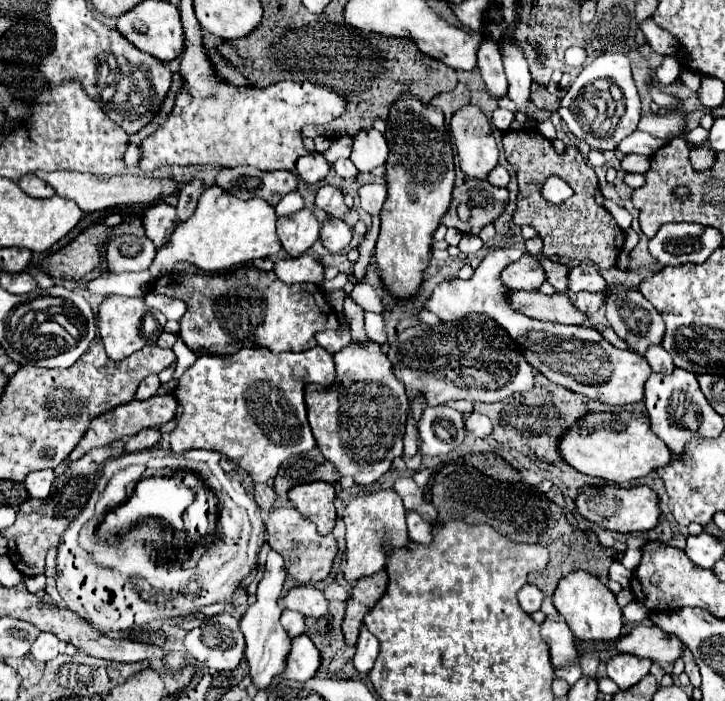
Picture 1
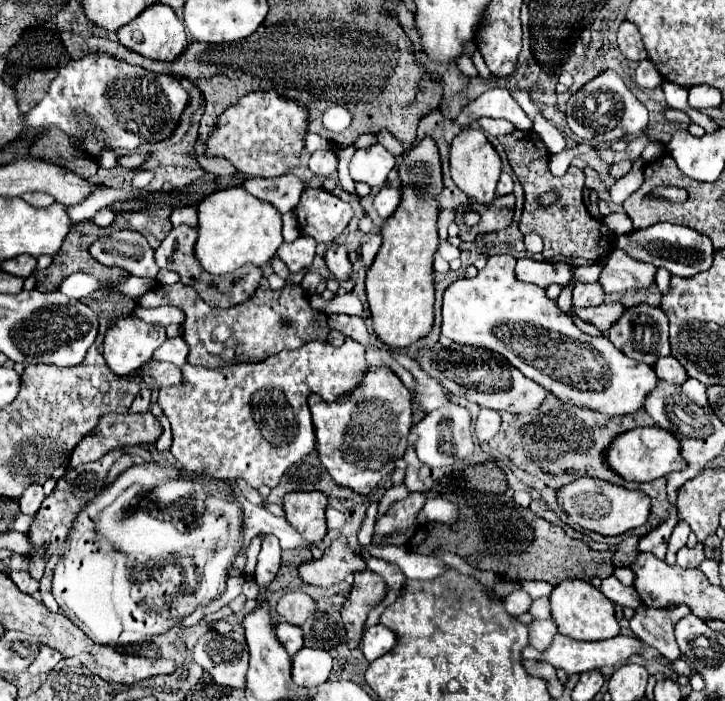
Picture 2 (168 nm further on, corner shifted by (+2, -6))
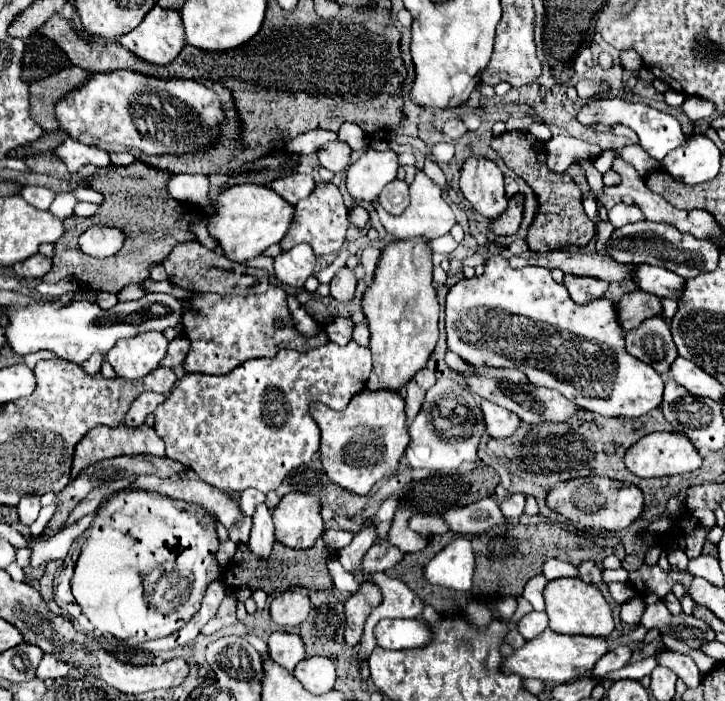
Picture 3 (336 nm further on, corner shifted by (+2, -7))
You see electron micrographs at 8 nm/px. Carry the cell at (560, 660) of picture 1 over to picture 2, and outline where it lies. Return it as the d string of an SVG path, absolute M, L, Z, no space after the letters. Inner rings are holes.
M534 619L528 625L528 633L530 645L536 647L538 651L544 651L548 647L548 641L552 641L552 637L558 633L558 629L552 619Z

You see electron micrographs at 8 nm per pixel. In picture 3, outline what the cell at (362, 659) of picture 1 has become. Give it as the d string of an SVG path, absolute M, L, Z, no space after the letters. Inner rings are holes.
M380 620L374 628L376 644L388 650L420 648L430 640L426 622L420 620Z

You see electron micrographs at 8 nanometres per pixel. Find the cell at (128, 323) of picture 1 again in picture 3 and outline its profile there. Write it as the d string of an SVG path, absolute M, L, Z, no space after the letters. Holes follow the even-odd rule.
M144 332L116 342L106 354L106 360L120 378L138 380L158 368L158 362L166 354L166 346L168 340L162 332Z

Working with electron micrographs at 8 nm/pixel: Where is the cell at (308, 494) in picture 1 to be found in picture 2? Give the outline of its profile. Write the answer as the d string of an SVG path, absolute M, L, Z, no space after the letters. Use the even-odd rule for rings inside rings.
M288 493L288 497L284 497L284 515L286 521L308 541L322 541L326 535L326 511L328 505L328 497L324 497L324 493Z

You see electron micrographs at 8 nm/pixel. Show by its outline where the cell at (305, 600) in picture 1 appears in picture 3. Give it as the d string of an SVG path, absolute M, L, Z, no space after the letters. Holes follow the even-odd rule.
M288 590L272 600L270 616L280 626L300 626L306 620L310 608L312 604L308 594L300 590Z

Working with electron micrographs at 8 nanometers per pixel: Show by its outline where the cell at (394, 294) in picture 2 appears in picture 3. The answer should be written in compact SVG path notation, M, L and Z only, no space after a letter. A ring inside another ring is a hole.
M412 238L412 242L392 240L380 254L378 266L374 270L372 284L362 294L362 312L370 328L370 350L372 350L372 374L368 378L368 388L380 390L404 390L408 380L426 366L438 342L438 300L432 286L432 246L424 238Z

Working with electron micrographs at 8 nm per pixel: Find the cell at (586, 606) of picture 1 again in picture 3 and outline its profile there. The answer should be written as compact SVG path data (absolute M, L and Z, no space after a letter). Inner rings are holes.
M558 578L550 580L546 590L546 614L550 618L550 628L558 634L582 634L582 636L610 636L614 630L614 618L608 602L600 590L592 584L586 584L580 578Z

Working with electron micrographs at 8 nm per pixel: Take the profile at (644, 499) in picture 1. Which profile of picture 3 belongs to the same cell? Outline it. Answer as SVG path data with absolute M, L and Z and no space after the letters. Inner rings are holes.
M586 476L586 478L574 478L568 482L556 484L550 490L546 504L554 512L568 518L570 522L578 522L588 528L618 532L628 528L636 518L640 518L644 510L644 494L640 488L632 484L624 484L620 480L602 478L602 476Z

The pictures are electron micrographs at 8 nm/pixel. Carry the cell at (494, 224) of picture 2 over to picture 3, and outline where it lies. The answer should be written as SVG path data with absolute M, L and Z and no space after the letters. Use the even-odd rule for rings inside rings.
M522 194L512 196L510 202L508 202L506 214L502 214L502 218L496 218L496 222L490 224L490 232L494 232L496 236L516 234L516 230L520 226L520 220L522 220L522 202L524 202Z

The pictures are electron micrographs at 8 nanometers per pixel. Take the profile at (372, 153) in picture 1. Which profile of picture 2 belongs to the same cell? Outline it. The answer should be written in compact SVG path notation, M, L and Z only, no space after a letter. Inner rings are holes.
M376 143L368 149L356 151L350 163L350 177L354 181L368 183L370 187L382 187L394 165L396 165L394 155L388 153L380 143Z

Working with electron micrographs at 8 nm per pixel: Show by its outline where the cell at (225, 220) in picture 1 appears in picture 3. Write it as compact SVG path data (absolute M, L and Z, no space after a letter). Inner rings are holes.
M240 184L224 190L216 198L216 212L208 220L208 232L218 242L222 254L232 262L246 262L260 256L268 246L278 244L292 222L294 208L266 186Z

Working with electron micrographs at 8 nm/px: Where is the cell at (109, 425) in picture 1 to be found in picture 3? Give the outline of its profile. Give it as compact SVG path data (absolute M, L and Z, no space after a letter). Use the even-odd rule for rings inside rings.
M148 424L138 426L136 430L132 430L132 426L96 426L92 428L76 446L74 452L74 464L72 464L72 478L78 476L78 472L94 462L100 462L104 458L114 458L114 456L122 456L122 454L154 454L154 456L164 456L164 442L158 438L156 430Z

